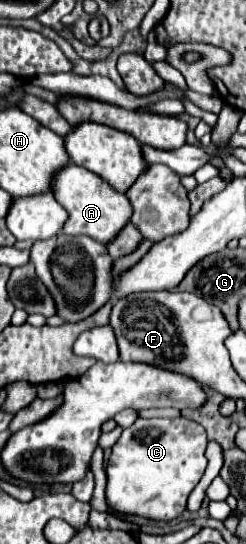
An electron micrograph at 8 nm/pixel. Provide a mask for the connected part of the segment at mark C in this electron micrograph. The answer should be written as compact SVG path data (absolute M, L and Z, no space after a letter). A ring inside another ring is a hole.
M177 417L177 419L137 419L131 427L123 429L121 437L113 445L109 463L105 467L107 473L107 489L105 499L111 511L121 515L135 515L151 521L173 521L187 509L187 497L199 483L205 473L207 457L207 435L203 425Z

